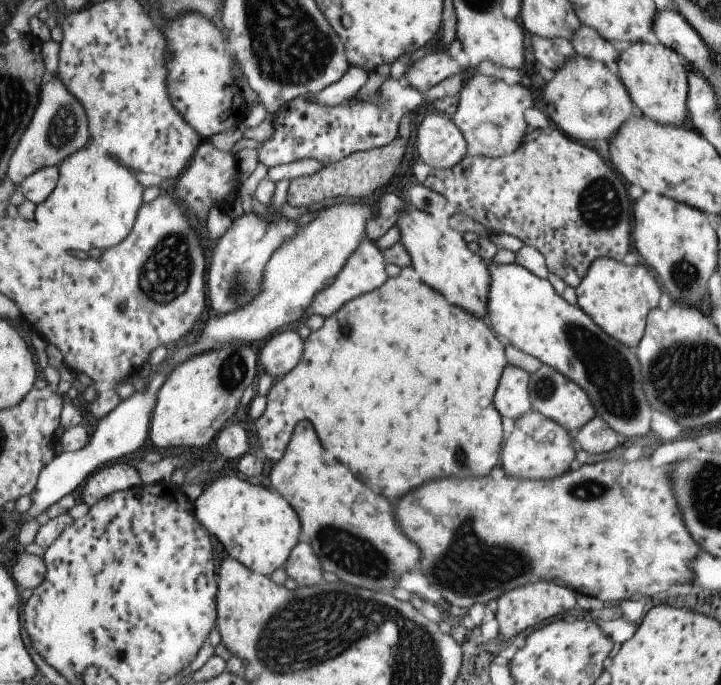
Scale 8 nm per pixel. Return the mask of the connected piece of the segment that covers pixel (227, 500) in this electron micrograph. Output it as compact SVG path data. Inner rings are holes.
M239 476L206 481L201 496L195 500L193 505L195 516L202 520L203 527L207 528L207 531L211 532L212 536L220 542L225 552L246 564L247 568L253 569L256 573L269 577L279 568L285 567L294 548L301 542L299 534L302 534L303 520L299 522L300 518L297 516L299 512L293 510L291 500L287 500L275 490L249 484L245 479L241 480Z

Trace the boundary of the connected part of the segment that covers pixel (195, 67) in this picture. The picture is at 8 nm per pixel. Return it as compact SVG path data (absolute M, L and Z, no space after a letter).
M185 12L181 18L175 18L167 22L163 28L163 36L169 42L169 58L167 59L167 82L168 91L174 106L181 113L181 116L200 134L203 140L234 128L240 128L247 116L248 103L241 88L237 86L235 76L235 64L238 63L238 56L231 48L229 52L229 38L223 36L221 28L213 22L213 19L203 16L199 12Z

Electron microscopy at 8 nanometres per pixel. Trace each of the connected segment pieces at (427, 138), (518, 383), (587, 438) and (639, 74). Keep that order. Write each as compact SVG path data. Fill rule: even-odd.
M432 113L418 127L416 149L422 162L448 169L466 158L468 142L452 118Z
M507 365L495 396L495 406L501 416L516 421L519 417L533 410L530 389L531 374L513 366Z
M596 416L590 420L581 430L575 433L580 448L594 455L611 456L611 450L615 450L622 442L621 434L603 417Z
M639 41L622 47L620 59L617 62L619 76L630 92L634 104L641 112L662 125L675 127L681 125L686 116L686 96L689 94L689 82L685 82L685 66L681 64L674 49L661 41Z

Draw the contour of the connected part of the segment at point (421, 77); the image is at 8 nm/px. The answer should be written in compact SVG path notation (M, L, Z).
M439 50L412 62L406 72L405 82L419 89L423 94L443 82L447 77L461 72L463 68L454 56Z

